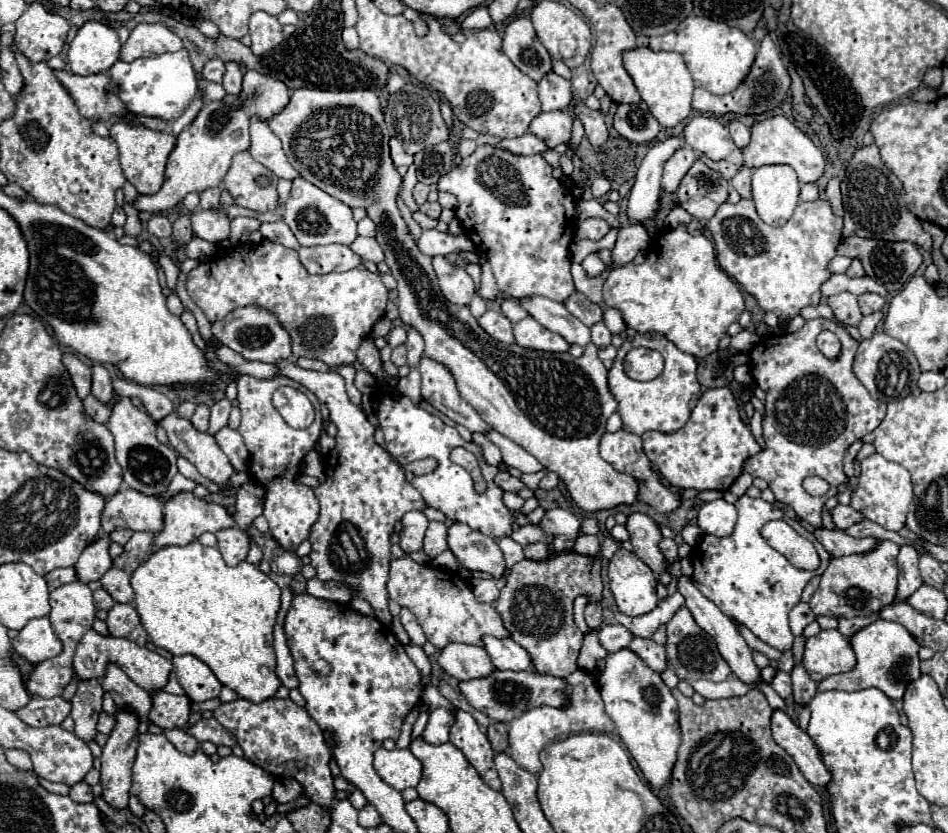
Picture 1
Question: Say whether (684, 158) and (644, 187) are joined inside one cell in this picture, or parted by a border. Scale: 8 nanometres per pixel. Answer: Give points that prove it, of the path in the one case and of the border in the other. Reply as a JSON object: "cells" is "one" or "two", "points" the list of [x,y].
{"cells":"two","points":[[662,192],[660,183],[665,162],[684,145]]}

